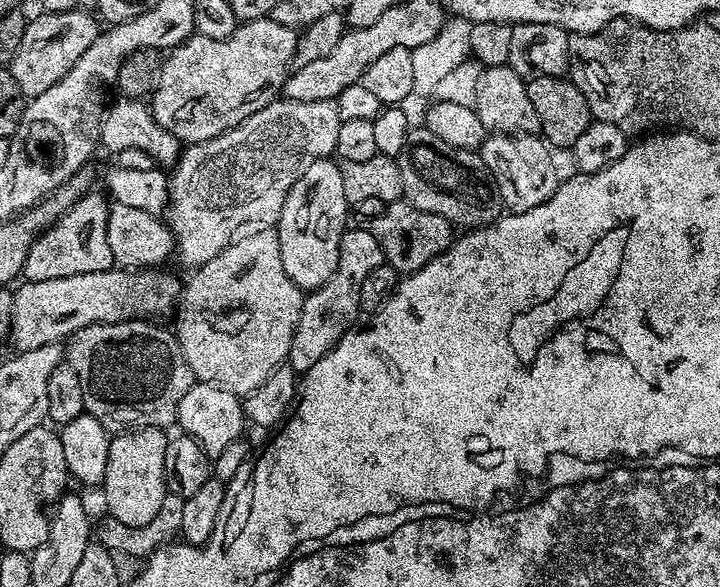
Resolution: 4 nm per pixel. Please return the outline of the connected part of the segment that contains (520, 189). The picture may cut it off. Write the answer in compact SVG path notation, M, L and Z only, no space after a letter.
M488 134L478 149L501 205L513 213L525 212L546 202L560 187L562 176L556 173L551 154L549 145L536 134Z

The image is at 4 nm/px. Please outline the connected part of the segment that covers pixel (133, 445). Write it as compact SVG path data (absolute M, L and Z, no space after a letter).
M138 428L111 437L110 458L106 462L102 485L107 515L130 528L144 527L154 518L166 493L164 467L168 441L169 437L162 428Z

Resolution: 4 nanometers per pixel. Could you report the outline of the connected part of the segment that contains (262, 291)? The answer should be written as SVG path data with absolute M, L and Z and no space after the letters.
M234 240L193 272L196 273L189 278L188 284L186 280L181 287L174 308L176 341L192 372L202 376L204 372L203 379L207 383L217 384L238 397L249 396L270 378L273 370L287 361L305 293L286 278L280 244L239 244Z

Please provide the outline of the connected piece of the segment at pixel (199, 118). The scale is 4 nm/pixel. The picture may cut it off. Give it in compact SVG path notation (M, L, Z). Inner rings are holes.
M271 18L241 23L225 40L199 34L189 36L179 48L171 49L169 56L172 57L169 60L167 57L163 61L150 93L152 118L158 122L158 126L162 126L162 130L174 134L174 138L178 138L184 146L201 144L226 134L283 93L288 73L293 67L297 39L297 29L287 28Z

